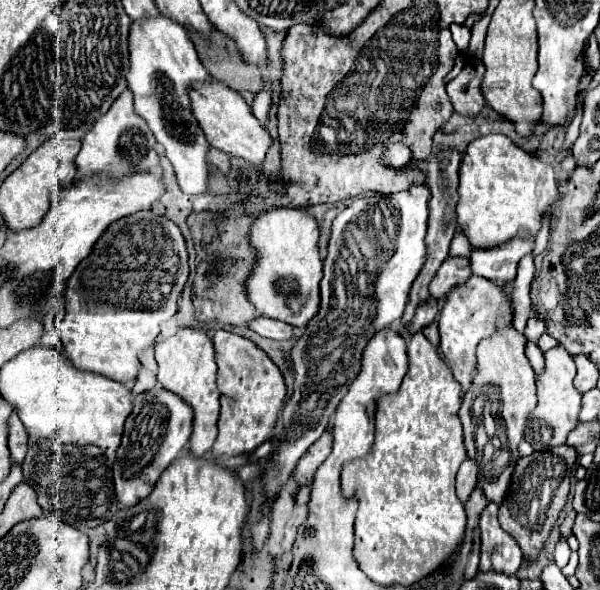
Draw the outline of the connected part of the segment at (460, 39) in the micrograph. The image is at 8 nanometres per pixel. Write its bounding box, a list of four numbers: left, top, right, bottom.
[450,24,470,52]

